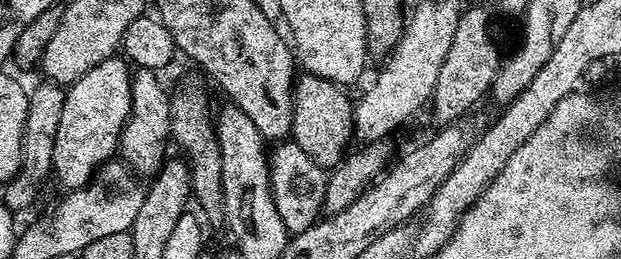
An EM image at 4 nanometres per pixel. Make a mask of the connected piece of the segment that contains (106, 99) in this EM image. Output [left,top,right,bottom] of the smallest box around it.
[52,55,132,189]

